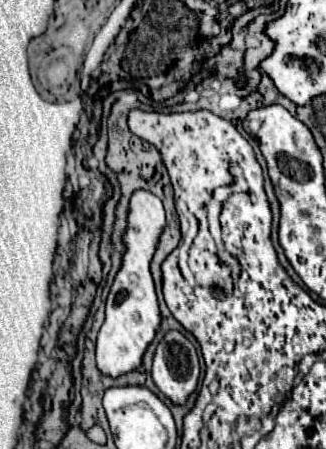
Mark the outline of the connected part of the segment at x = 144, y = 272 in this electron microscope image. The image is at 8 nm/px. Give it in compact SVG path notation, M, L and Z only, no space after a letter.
M137 190L131 198L129 228L125 234L127 252L123 256L123 266L117 272L107 298L105 322L97 334L97 368L103 376L119 378L127 372L137 370L143 362L147 346L153 342L161 326L161 310L149 264L157 250L157 242L163 230L165 230L165 208L161 200L147 190Z

